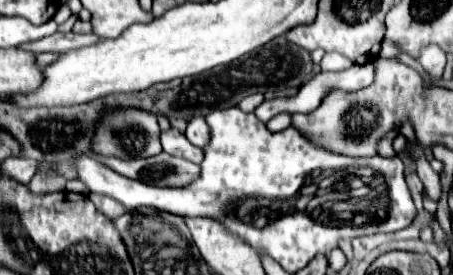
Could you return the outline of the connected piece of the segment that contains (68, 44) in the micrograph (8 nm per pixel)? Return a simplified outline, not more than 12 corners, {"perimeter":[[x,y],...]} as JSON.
{"perimeter":[[55,32],[19,48],[39,52],[69,52],[91,46],[95,34]]}

